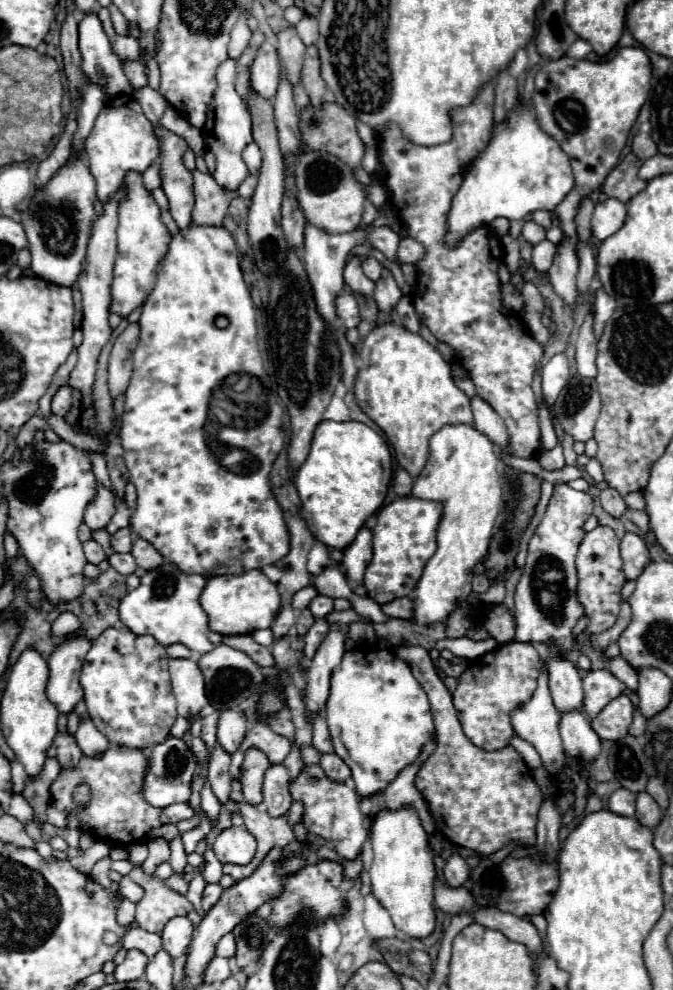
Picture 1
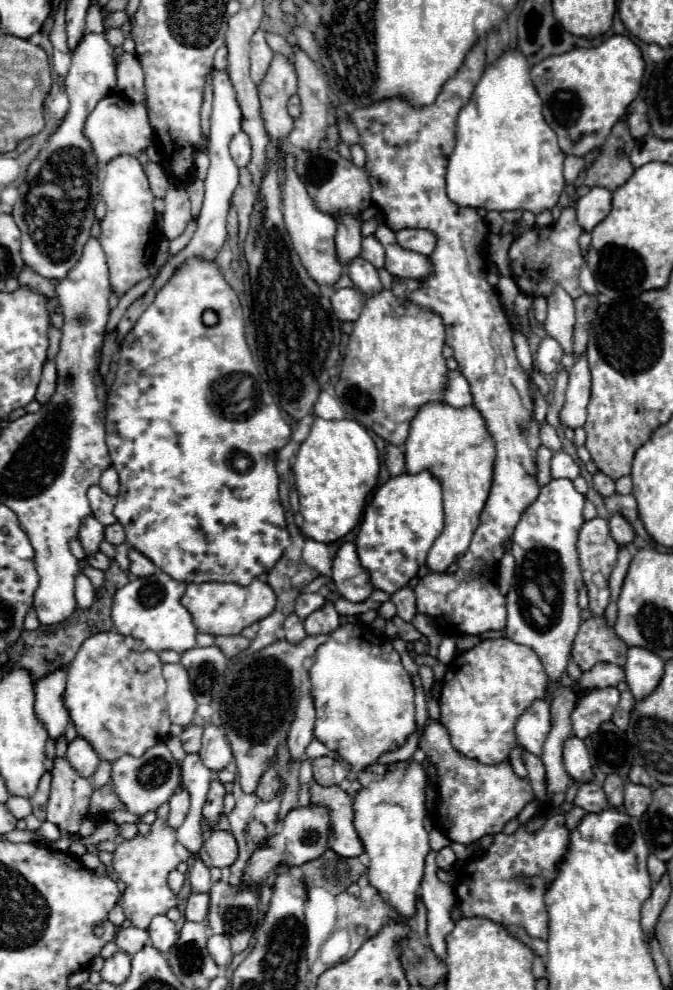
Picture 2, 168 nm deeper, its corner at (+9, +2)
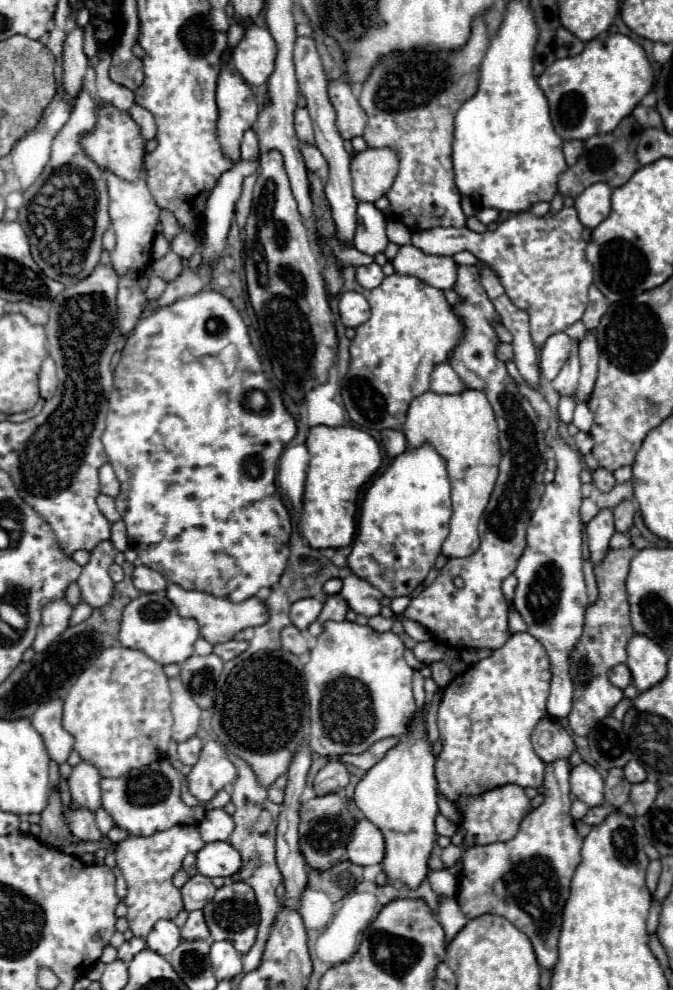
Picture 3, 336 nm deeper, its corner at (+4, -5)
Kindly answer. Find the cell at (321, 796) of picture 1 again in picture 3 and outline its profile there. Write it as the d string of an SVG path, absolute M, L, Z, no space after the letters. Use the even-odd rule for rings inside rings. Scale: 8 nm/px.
M359 817L351 841L347 843L347 855L349 861L355 865L375 865L381 863L385 853L385 843L381 831L365 817Z

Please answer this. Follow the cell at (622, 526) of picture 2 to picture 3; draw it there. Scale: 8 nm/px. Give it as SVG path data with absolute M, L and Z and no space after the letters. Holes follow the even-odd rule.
M621 501L613 513L615 513L615 529L619 533L627 533L633 527L633 515L635 515L633 501Z

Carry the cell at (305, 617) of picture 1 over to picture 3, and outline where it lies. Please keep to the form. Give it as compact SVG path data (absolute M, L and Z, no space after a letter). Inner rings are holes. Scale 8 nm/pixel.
M289 625L281 631L281 645L285 651L295 653L295 655L305 655L309 651L303 631L299 631L295 625Z

